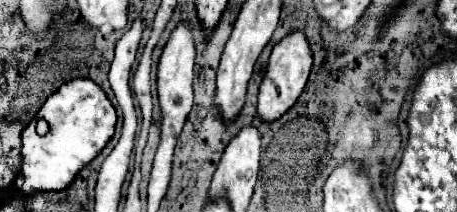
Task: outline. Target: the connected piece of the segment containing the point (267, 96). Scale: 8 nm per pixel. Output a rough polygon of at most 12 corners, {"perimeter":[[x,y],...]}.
{"perimeter":[[303,32],[271,50],[259,88],[265,122],[285,114],[311,72]]}

